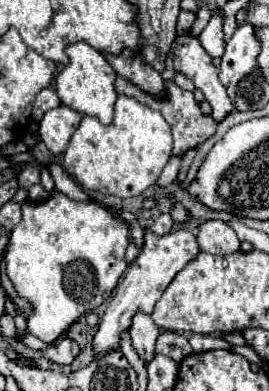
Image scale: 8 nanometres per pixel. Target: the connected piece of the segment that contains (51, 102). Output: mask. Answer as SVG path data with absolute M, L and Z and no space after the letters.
M52 88L40 90L38 96L36 96L36 100L34 100L34 106L32 106L32 118L34 118L34 122L40 122L42 116L48 110L56 108L56 106L60 106L60 98L56 96L56 92Z

